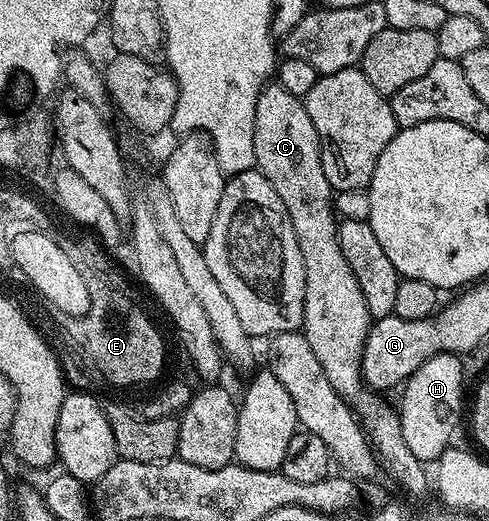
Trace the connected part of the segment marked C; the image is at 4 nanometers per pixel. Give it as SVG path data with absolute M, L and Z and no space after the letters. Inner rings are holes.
M279 83L265 85L264 90L258 95L258 103L254 107L254 155L255 168L270 183L270 187L278 191L278 199L282 199L286 207L286 215L290 215L290 223L294 227L298 247L302 251L304 264L302 332L310 343L310 351L318 355L318 363L322 363L322 371L326 371L326 379L330 379L330 387L334 387L334 391L338 391L340 397L357 406L368 405L372 401L373 394L366 388L364 377L360 374L362 351L370 328L366 299L362 295L362 287L358 287L358 279L354 279L354 271L350 271L350 263L346 263L346 255L342 255L338 214L334 208L334 190L326 179L326 171L322 171L318 131L314 131L314 123L310 123L310 115L303 100L290 95L290 91L286 91Z

